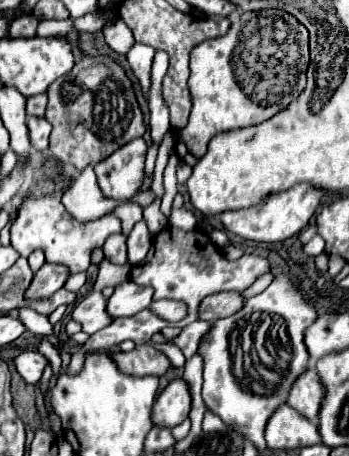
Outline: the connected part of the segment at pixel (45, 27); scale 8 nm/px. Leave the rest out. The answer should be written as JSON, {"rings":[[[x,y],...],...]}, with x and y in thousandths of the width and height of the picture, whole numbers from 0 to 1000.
{"rings":[[[195,42],[195,46],[115,46],[115,55],[109,55],[109,81],[189,77],[195,68],[206,68],[206,42]]]}

